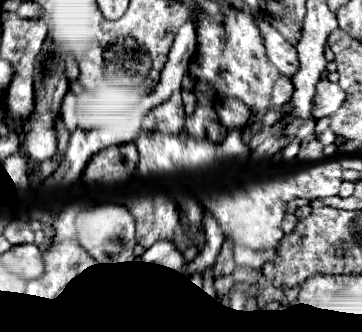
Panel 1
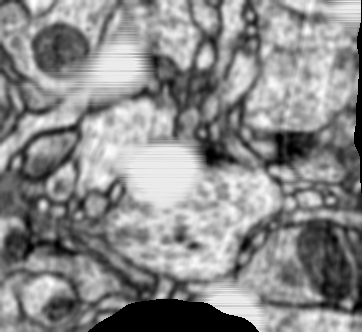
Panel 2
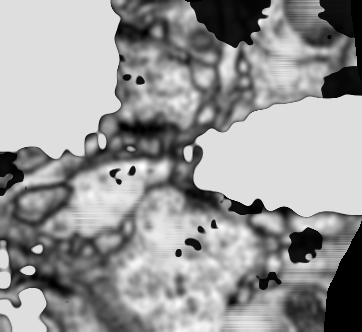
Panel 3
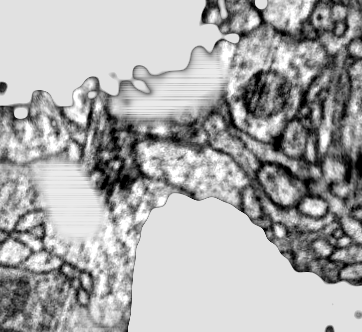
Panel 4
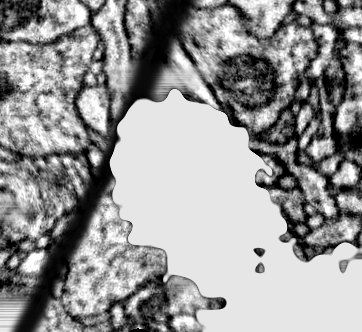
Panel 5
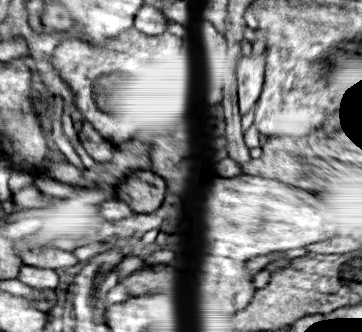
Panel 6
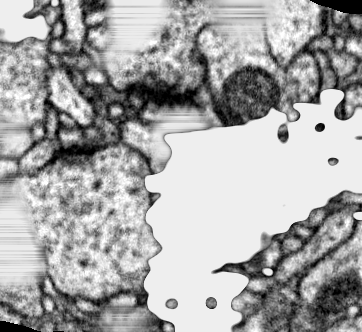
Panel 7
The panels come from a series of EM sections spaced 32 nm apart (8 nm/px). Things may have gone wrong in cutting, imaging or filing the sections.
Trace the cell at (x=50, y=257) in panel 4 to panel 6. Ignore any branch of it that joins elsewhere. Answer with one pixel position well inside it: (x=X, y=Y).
(x=343, y=245)

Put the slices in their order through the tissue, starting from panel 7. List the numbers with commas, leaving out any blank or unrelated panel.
7, 3, 2, 1, 5, 6, 4

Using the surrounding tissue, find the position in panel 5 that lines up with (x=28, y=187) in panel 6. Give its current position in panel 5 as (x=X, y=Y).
(x=349, y=163)

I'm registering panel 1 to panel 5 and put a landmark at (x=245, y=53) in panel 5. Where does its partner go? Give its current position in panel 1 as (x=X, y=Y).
(x=126, y=35)

